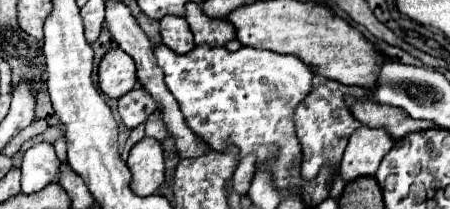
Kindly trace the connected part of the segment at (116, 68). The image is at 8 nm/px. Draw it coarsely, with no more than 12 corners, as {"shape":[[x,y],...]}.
{"shape":[[118,47],[98,67],[102,93],[120,99],[136,85],[134,59]]}

